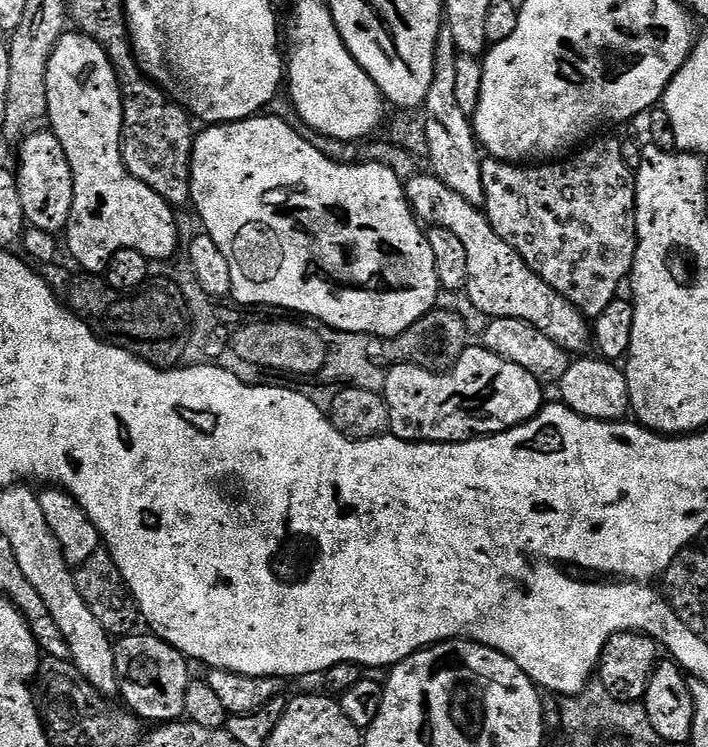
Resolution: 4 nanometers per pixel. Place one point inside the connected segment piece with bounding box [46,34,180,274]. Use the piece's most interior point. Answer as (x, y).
(112, 210)

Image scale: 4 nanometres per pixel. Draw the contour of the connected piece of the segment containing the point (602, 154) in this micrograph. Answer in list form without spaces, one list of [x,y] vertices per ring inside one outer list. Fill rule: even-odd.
[[[619,139],[595,140],[567,158],[540,162],[535,166],[491,158],[484,158],[481,162],[482,186],[485,187],[482,208],[498,238],[510,245],[548,285],[558,290],[558,294],[562,294],[562,298],[569,300],[586,318],[602,314],[602,310],[617,299],[619,292],[616,291],[623,280],[625,283],[629,279],[636,257],[634,172],[627,168],[622,158]]]

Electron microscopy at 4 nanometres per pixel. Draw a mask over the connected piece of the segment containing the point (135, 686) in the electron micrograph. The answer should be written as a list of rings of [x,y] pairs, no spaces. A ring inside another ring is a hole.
[[[129,634],[115,641],[119,695],[124,696],[123,703],[139,716],[141,721],[179,721],[184,716],[186,706],[186,690],[190,679],[189,661],[179,650],[170,647],[166,641],[151,634],[140,635]]]

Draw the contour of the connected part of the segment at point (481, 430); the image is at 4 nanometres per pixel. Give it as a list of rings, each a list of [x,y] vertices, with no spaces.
[[[483,346],[465,348],[462,358],[454,362],[452,368],[444,372],[431,372],[413,364],[393,364],[387,369],[382,393],[390,410],[390,432],[399,440],[427,442],[430,444],[458,444],[461,440],[471,440],[482,436],[494,436],[497,432],[509,432],[540,413],[546,403],[545,389],[522,366],[498,358]]]

